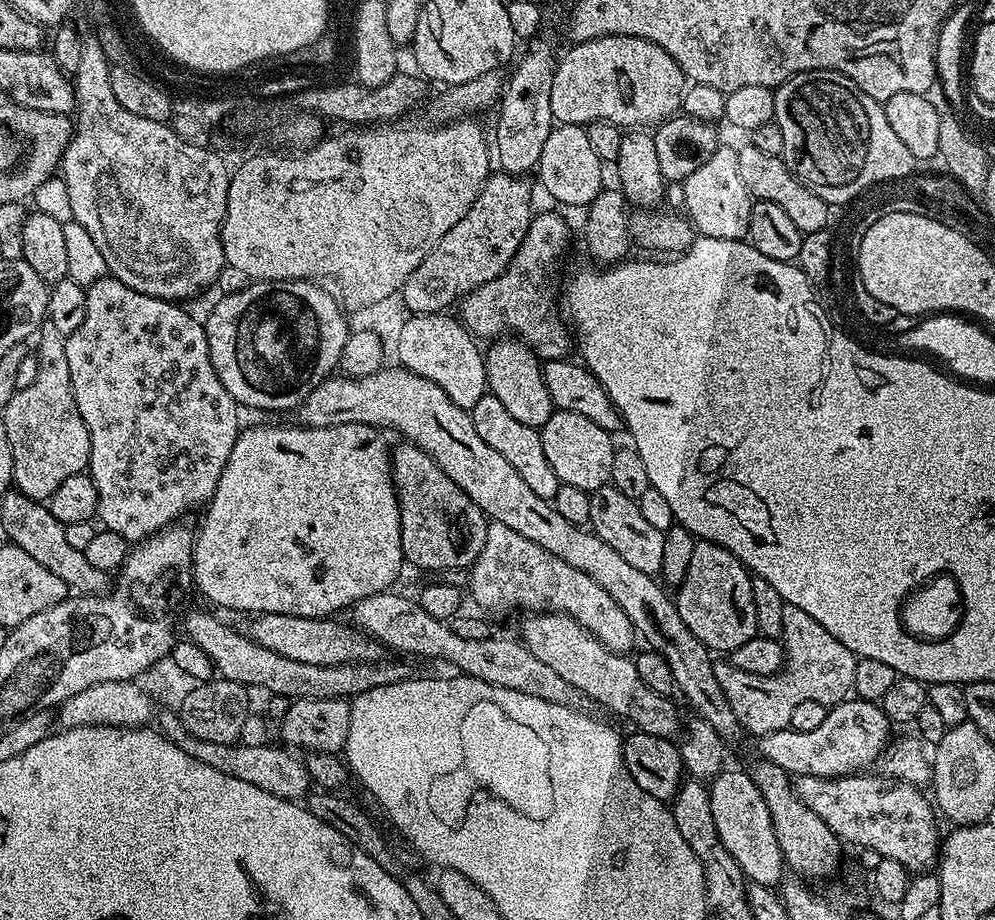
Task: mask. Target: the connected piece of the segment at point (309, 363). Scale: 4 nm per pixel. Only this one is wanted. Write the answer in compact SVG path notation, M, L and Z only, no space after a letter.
M261 280L249 285L222 297L209 310L208 320L203 321L210 362L222 386L226 386L226 394L230 394L241 409L291 413L310 390L337 371L342 346L346 346L350 331L345 309L333 293L332 297L326 289L320 288L324 286L310 280Z

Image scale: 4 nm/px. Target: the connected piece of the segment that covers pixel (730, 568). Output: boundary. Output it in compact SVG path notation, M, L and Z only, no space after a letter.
M696 540L686 576L675 589L674 599L682 622L713 653L730 654L742 642L753 640L756 629L754 594L751 592L751 580L747 568L740 563L739 556L730 554L722 546L709 540Z

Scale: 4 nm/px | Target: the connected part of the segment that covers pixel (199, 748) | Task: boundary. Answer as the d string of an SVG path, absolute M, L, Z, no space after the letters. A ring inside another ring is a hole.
M166 712L160 718L158 723L159 731L163 733L168 740L177 744L182 751L189 754L192 758L198 758L200 762L211 766L214 770L219 770L222 774L229 774L232 778L241 779L250 786L258 786L264 789L268 794L274 794L283 800L301 801L311 789L311 776L308 773L307 765L298 760L289 749L275 744L266 746L246 746L239 742L235 744L202 742L194 738L181 724L179 715Z

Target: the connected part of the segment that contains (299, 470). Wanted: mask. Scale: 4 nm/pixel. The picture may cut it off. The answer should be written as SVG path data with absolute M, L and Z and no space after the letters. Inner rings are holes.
M339 424L338 426L326 426L325 428L248 428L245 427L237 436L234 442L234 450L230 450L230 458L222 470L222 478L218 478L218 486L214 490L211 500L206 505L208 513L204 516L204 525L200 532L195 533L192 546L192 579L195 587L200 588L200 592L212 604L217 604L220 608L229 608L232 612L248 612L247 614L259 614L261 612L273 612L274 614L290 614L291 616L315 616L317 618L328 618L333 614L340 614L343 610L351 609L352 605L360 599L368 598L379 592L389 591L393 587L392 583L400 576L400 567L405 567L406 561L402 554L402 538L400 537L400 511L396 501L396 487L392 485L392 461L390 459L390 444L383 440L381 429L371 428L368 424Z

